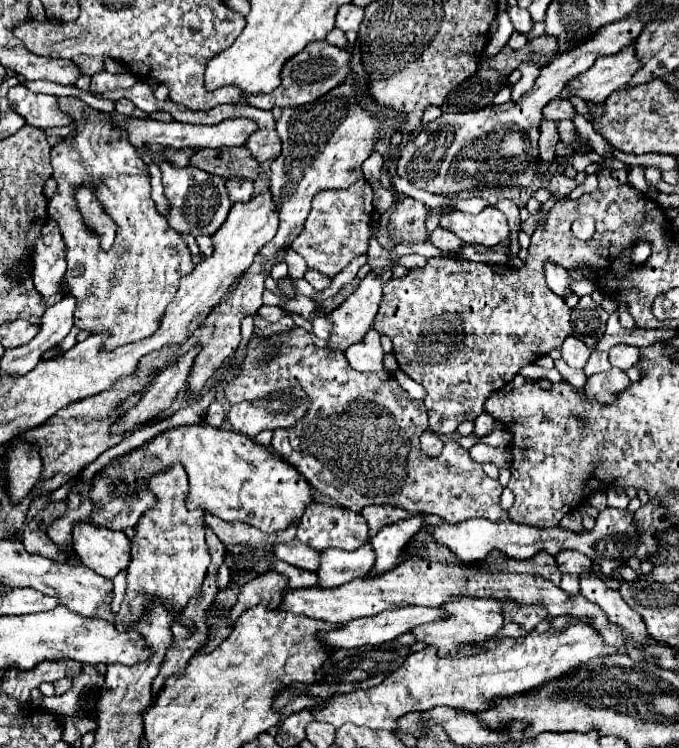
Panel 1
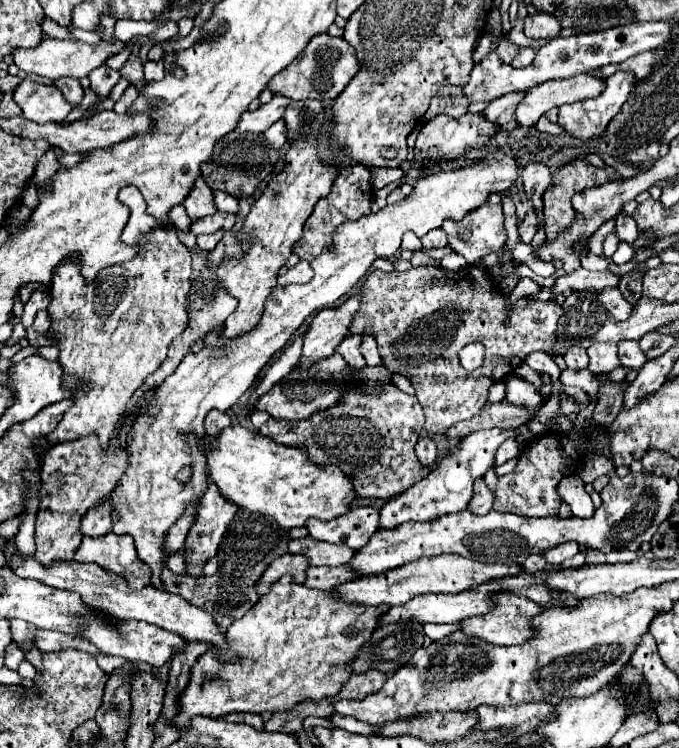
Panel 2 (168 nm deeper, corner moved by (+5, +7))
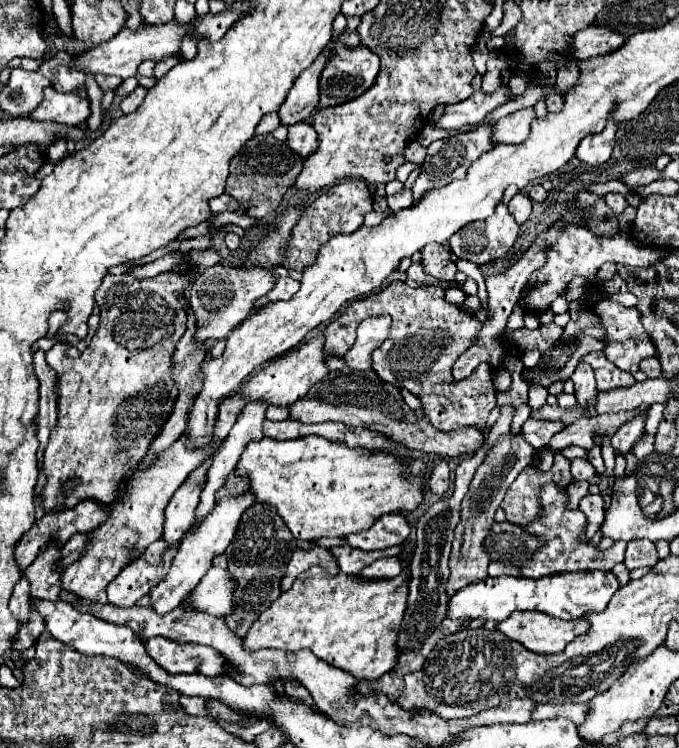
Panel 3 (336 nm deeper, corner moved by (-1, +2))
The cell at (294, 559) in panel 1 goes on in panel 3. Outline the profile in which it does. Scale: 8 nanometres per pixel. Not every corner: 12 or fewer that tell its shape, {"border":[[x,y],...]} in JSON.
{"border":[[402,546],[390,550],[332,548],[344,574],[358,574],[378,558],[396,556]]}

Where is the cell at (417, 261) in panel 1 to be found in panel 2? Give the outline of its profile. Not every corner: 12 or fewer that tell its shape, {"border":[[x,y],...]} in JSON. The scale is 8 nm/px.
{"border":[[458,253],[446,255],[442,261],[444,269],[464,269],[468,261]]}

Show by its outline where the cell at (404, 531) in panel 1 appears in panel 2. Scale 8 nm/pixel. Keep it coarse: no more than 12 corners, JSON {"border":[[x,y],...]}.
{"border":[[518,429],[476,431],[380,509],[380,527],[464,511]]}

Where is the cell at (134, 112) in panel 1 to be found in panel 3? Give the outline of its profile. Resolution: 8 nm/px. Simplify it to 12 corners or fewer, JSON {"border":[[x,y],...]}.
{"border":[[138,86],[132,94],[128,94],[120,110],[124,114],[134,112],[144,96],[146,88]]}

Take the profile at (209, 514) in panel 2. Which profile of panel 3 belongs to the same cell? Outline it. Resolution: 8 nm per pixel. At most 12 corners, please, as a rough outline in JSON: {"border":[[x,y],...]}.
{"border":[[234,474],[226,478],[216,500],[248,492],[246,480]]}

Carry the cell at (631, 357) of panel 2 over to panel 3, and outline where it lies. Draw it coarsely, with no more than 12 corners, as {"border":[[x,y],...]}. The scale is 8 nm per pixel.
{"border":[[644,358],[640,362],[648,378],[662,374],[660,362],[656,358]]}

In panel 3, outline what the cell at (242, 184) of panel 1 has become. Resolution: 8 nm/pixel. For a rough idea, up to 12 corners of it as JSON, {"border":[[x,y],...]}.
{"border":[[220,194],[210,200],[210,210],[216,212],[236,212],[238,202]]}

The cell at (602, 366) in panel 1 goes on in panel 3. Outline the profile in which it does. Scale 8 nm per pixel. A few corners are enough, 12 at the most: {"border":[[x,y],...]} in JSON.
{"border":[[602,352],[582,362],[594,368],[598,390],[634,384],[634,376],[618,370]]}

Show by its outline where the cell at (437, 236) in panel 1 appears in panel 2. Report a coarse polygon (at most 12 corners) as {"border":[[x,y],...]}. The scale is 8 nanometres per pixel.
{"border":[[432,229],[422,237],[424,249],[446,247],[442,229]]}

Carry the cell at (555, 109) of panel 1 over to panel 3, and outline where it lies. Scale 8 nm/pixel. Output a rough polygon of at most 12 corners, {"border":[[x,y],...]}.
{"border":[[618,122],[600,134],[588,134],[576,158],[596,166],[612,156]]}

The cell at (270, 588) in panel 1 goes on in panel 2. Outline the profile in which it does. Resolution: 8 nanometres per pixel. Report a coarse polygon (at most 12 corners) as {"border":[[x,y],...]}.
{"border":[[304,555],[278,557],[260,579],[260,595],[286,573],[306,581],[310,567]]}

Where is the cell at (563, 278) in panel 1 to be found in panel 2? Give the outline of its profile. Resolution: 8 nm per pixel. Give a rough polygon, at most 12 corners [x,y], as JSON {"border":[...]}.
{"border":[[544,163],[522,169],[522,185],[540,217],[540,229],[532,249],[546,239],[542,195],[552,181]]}

